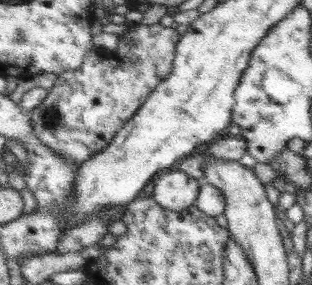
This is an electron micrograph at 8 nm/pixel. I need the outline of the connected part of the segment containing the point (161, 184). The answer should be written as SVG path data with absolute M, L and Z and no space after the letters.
M174 170L174 172L166 172L154 182L152 198L164 208L178 212L192 208L200 198L200 190L202 190L202 182L198 178L190 176L188 172Z

